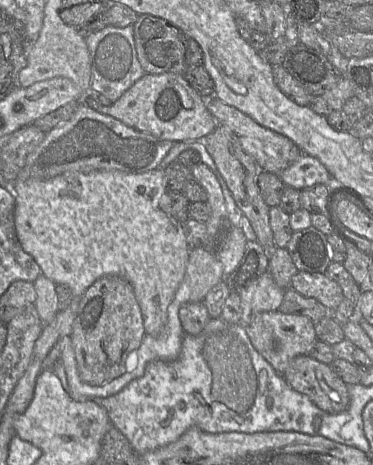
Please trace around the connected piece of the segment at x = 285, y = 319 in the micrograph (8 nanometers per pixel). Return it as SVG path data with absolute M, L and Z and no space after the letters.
M270 311L256 314L244 329L253 347L282 375L292 359L299 355L308 355L309 349L318 339L314 325L315 323L306 316Z

